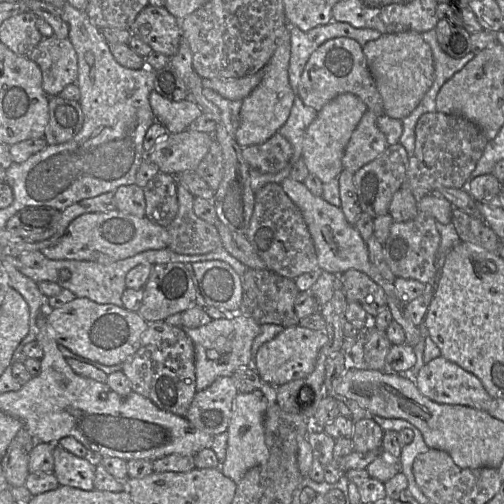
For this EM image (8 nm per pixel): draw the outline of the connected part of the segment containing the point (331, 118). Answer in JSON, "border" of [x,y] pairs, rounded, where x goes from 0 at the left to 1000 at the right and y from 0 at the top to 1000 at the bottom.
{"border":[[[681,185],[633,218],[625,238],[609,254],[601,278],[599,313],[613,343],[631,351],[641,365],[671,351],[681,337],[679,313],[685,294],[726,220],[728,210],[710,190]]]}

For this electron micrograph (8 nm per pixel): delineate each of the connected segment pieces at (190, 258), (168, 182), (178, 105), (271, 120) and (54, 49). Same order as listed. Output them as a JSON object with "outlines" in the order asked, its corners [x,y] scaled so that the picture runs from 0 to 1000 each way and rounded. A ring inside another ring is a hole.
{"outlines":[[[[442,488],[429,496],[395,506],[361,506],[343,500],[333,490],[323,494],[304,494],[278,500],[262,510],[254,510],[242,516],[232,516],[220,522],[196,522],[188,518],[161,518],[161,516],[97,516],[89,512],[79,530],[62,532],[40,526],[36,520],[38,538],[69,558],[71,562],[83,558],[99,558],[113,562],[123,573],[141,577],[151,589],[169,589],[196,603],[226,603],[236,609],[244,609],[240,587],[250,573],[248,550],[250,544],[264,530],[276,524],[317,524],[339,520],[395,520],[413,516],[440,516],[452,522],[466,540],[480,548],[492,534],[478,518],[456,506]],[[121,534],[133,534],[141,540],[141,550],[133,558],[125,558],[117,550],[117,538]]],[[[313,341],[290,369],[288,431],[300,440],[333,448],[353,423],[351,357],[347,347]]],[[[308,179],[296,188],[296,204],[310,238],[327,250],[333,264],[373,258],[377,244],[403,224],[379,196],[337,200]]],[[[569,52],[552,79],[552,89],[536,121],[522,133],[524,151],[520,161],[480,198],[476,244],[466,266],[466,276],[476,292],[524,284],[552,262],[575,228],[585,194],[571,151],[577,107],[575,73],[575,52]]],[[[109,69],[83,79],[54,109],[79,135],[83,175],[97,190],[115,188],[133,169],[151,165],[155,115],[135,75]]]]}

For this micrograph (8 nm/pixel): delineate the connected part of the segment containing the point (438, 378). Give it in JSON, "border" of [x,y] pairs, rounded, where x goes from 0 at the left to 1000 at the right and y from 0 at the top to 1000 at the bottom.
{"border":[[[879,706],[845,720],[819,752],[843,788],[871,802],[919,804],[966,815],[980,792],[940,742]]]}

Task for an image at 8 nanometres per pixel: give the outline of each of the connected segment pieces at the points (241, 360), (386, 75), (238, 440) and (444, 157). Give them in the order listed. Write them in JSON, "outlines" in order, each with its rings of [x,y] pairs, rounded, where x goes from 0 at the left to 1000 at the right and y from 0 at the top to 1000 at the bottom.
{"outlines":[[[[456,623],[446,631],[421,633],[391,651],[363,651],[385,683],[389,776],[417,766],[433,748],[456,746],[480,728],[498,726],[498,687],[516,661],[518,645],[478,623]]],[[[812,62],[758,67],[726,85],[720,103],[732,141],[758,192],[762,224],[800,238],[829,210],[861,161],[861,117],[853,91],[837,67]]],[[[520,754],[514,772],[496,780],[472,780],[462,794],[460,823],[450,851],[448,907],[437,925],[437,935],[468,960],[492,933],[528,919],[534,911],[522,833],[528,813],[548,796],[550,770],[534,760],[522,760]]],[[[863,220],[831,234],[823,262],[823,296],[812,312],[798,369],[808,371],[825,393],[867,385],[869,373],[877,371],[925,375],[933,347],[970,282],[956,258],[915,230]]]]}

